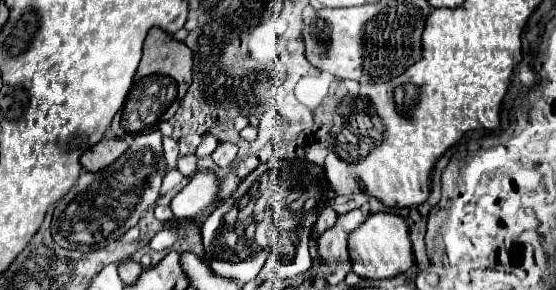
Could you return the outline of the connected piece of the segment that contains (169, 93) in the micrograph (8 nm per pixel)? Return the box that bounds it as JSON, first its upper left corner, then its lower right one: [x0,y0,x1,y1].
[122,28,192,134]

